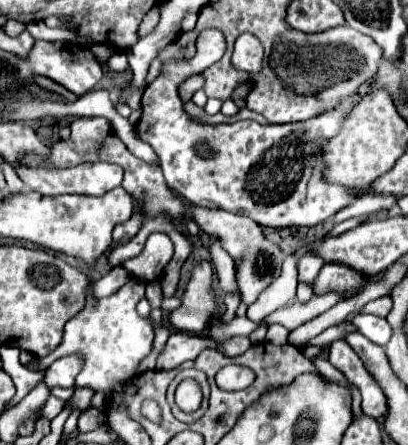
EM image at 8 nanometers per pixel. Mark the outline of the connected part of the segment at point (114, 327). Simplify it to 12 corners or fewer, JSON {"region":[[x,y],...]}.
{"region":[[132,279],[64,325],[62,343],[36,369],[78,355],[76,387],[108,393],[152,349],[152,323]]}

